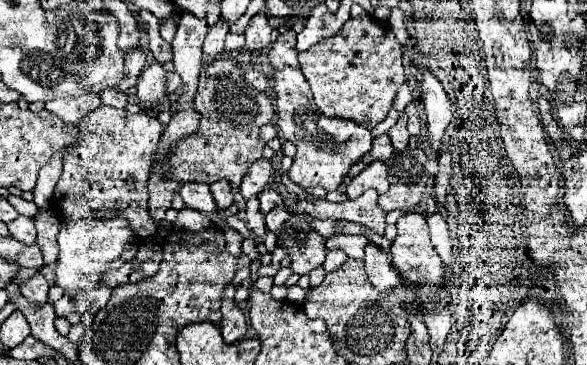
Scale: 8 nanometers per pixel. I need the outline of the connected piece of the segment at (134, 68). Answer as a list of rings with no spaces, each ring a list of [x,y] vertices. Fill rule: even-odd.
[[[135,46],[125,54],[125,78],[119,82],[117,90],[127,92],[131,86],[137,84],[137,78],[145,66],[145,60],[147,58],[145,58],[145,52],[141,50],[141,46]]]

